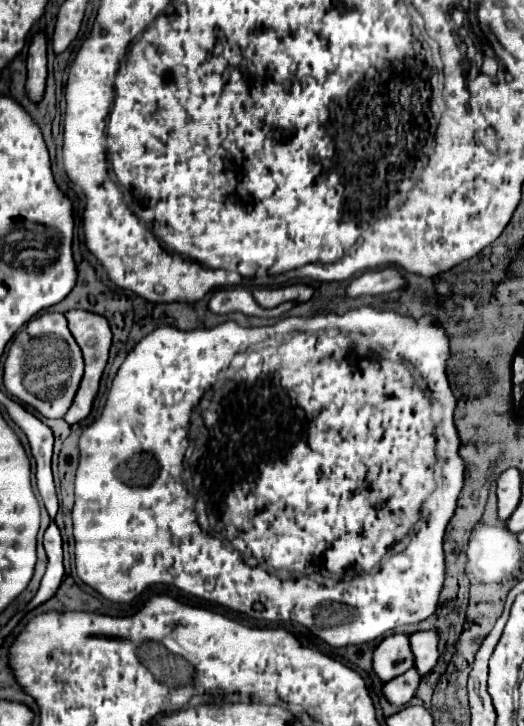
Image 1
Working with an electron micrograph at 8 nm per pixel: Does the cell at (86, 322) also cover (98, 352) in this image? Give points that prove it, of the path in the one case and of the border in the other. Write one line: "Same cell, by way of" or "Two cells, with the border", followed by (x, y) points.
Same cell, by way of (100, 332)

